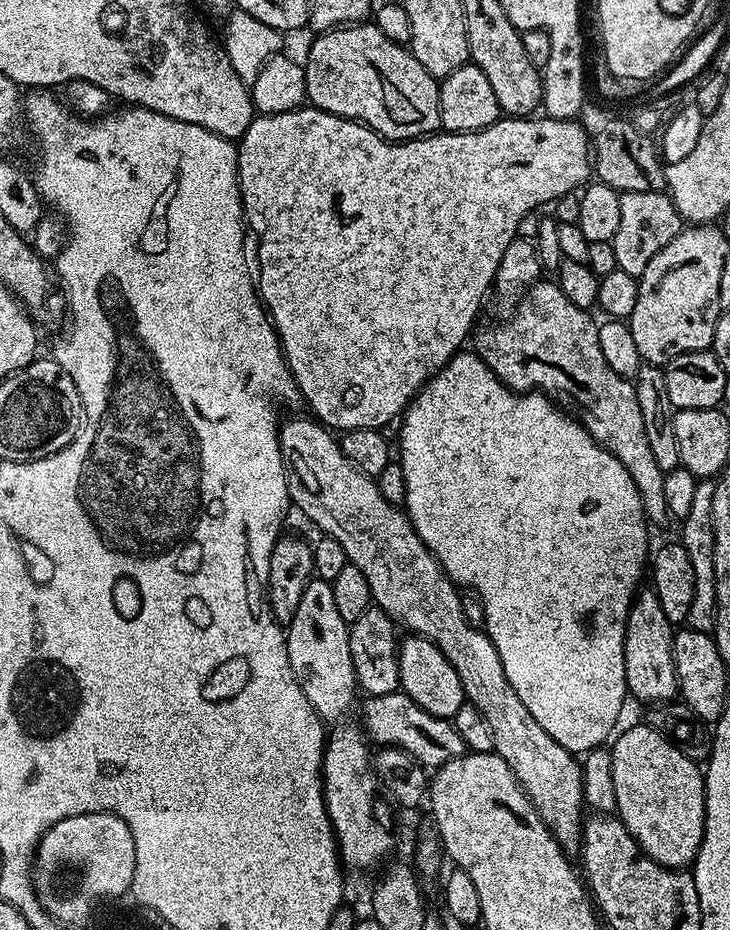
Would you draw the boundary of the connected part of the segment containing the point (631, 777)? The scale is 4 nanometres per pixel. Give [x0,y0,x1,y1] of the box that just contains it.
[610,722,704,869]

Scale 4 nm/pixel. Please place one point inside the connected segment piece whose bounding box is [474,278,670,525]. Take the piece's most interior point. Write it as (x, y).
(549, 345)

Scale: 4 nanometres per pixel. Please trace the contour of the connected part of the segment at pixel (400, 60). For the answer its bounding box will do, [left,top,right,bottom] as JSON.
[303,22,440,142]

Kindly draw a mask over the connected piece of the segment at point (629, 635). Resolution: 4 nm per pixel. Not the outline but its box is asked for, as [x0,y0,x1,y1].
[624,590,678,706]

